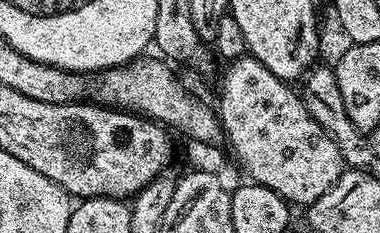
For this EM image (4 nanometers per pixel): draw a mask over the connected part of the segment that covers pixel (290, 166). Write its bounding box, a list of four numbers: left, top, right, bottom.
[216,55,344,207]

